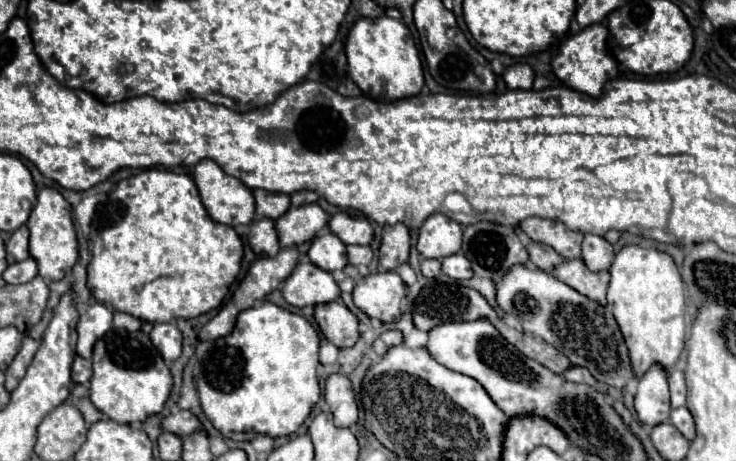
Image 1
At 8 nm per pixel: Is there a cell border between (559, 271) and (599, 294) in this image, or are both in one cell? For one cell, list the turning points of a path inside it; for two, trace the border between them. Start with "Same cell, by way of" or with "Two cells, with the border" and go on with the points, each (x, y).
Same cell, by way of (571, 268)

